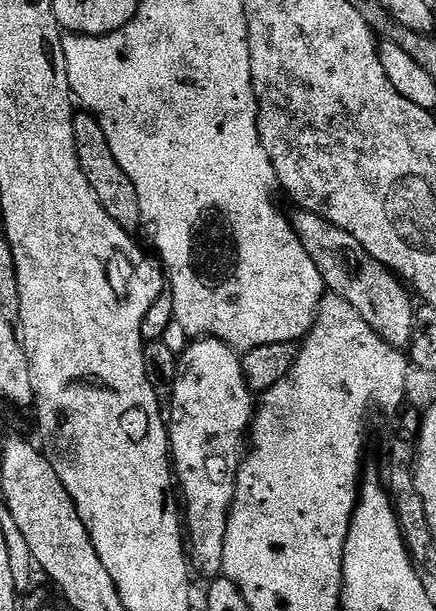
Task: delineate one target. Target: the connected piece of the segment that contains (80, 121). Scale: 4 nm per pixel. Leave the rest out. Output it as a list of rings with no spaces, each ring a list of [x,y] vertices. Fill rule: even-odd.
[[[75,110],[72,137],[80,169],[84,169],[84,177],[88,177],[88,185],[92,185],[92,193],[96,193],[96,201],[100,201],[104,213],[108,213],[108,217],[112,217],[120,229],[137,232],[142,226],[140,197],[136,197],[136,185],[128,181],[128,173],[124,173],[124,169],[120,169],[120,164],[116,162],[114,151],[108,149],[108,137],[104,137],[100,121],[89,111]]]

